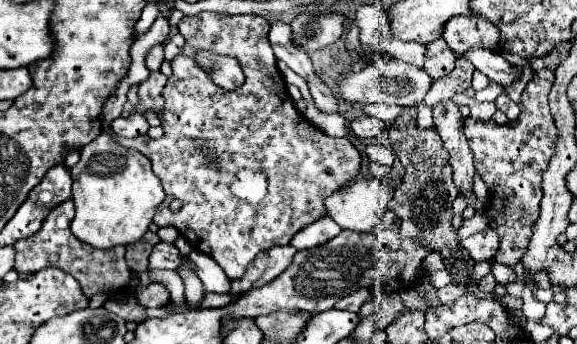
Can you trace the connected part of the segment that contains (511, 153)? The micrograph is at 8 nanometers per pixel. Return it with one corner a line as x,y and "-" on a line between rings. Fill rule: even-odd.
550,68
534,72
532,80
522,92
522,112
518,120
510,120
506,124
474,120
472,116
464,120
464,134
474,156
474,168
488,186
486,216
494,220
500,234
500,248
494,260
506,266
516,266
528,250
532,226
540,216
542,172
548,168
550,158
556,152
558,134
548,110
548,92
552,88
552,80
554,70

